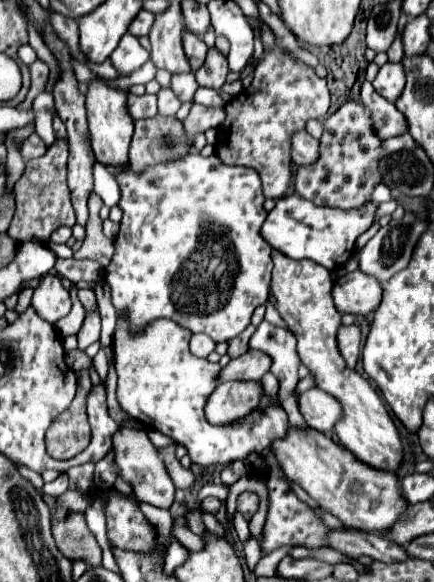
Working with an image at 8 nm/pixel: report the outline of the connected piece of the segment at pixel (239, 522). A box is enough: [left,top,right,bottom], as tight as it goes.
[233,511,251,542]

